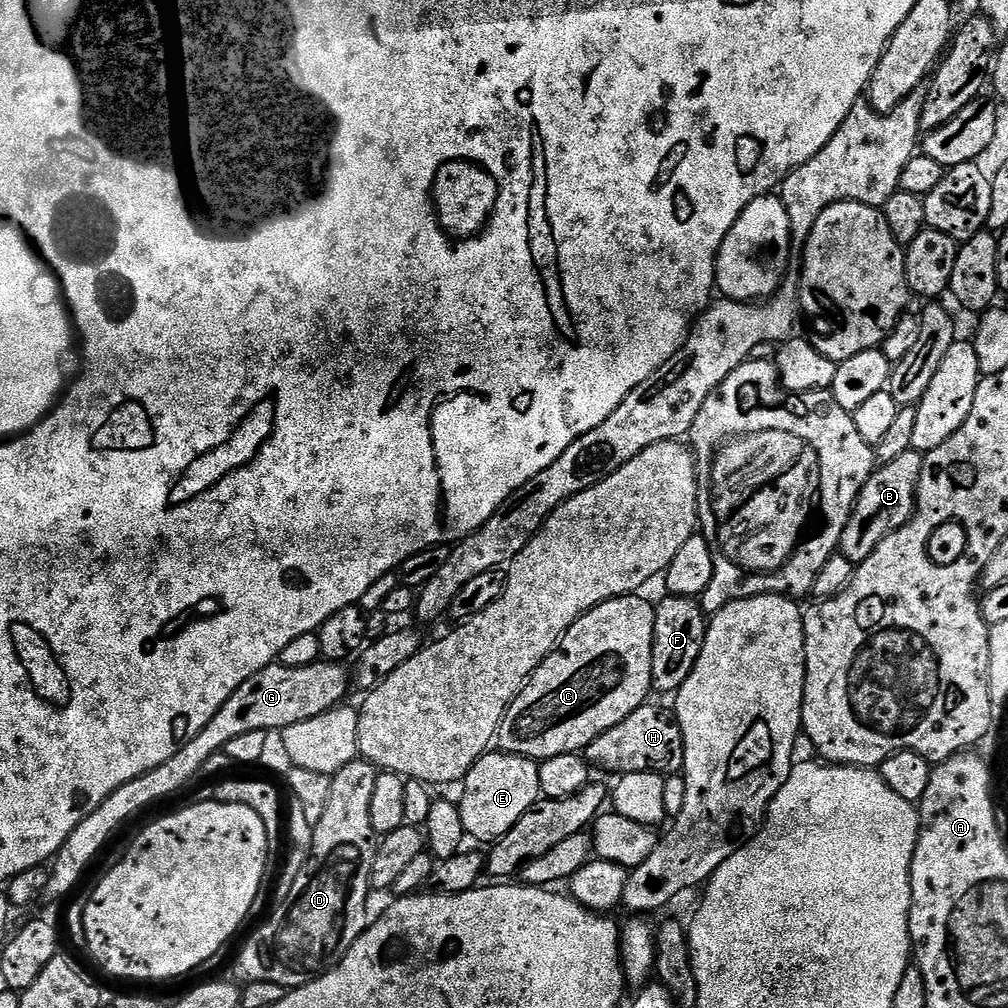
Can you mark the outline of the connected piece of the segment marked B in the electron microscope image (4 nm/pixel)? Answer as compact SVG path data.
M907 452L894 462L881 464L873 471L872 477L860 491L856 507L848 520L846 530L840 539L839 551L853 565L862 563L868 555L894 530L901 528L916 510L916 487L922 474L923 455L919 452Z

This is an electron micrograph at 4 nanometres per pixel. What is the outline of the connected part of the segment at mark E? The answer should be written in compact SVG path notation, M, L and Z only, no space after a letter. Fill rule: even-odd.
M489 750L481 756L478 762L469 770L462 781L464 797L458 800L460 817L465 833L476 840L499 842L541 799L540 765L535 760L525 756L515 756L509 752Z

